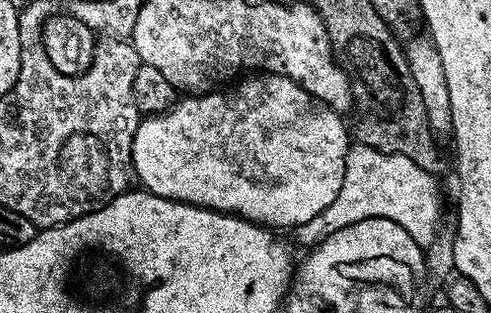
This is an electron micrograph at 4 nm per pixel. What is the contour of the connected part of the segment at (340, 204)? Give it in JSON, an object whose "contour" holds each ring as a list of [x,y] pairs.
{"contour":[[[356,143],[348,148],[346,173],[342,181],[342,189],[338,189],[338,197],[334,197],[333,203],[326,205],[326,209],[322,209],[322,213],[318,213],[318,217],[314,217],[314,221],[306,221],[302,226],[295,228],[294,235],[304,249],[311,249],[317,243],[326,241],[326,237],[338,233],[338,229],[346,229],[348,225],[366,221],[370,217],[386,217],[390,221],[402,225],[402,229],[406,229],[406,233],[410,233],[410,237],[414,237],[418,246],[427,249],[436,240],[438,234],[436,226],[440,223],[442,187],[438,179],[436,183],[436,179],[437,176],[433,172],[422,169],[417,163],[410,161],[410,157],[387,155],[373,147]]]}

